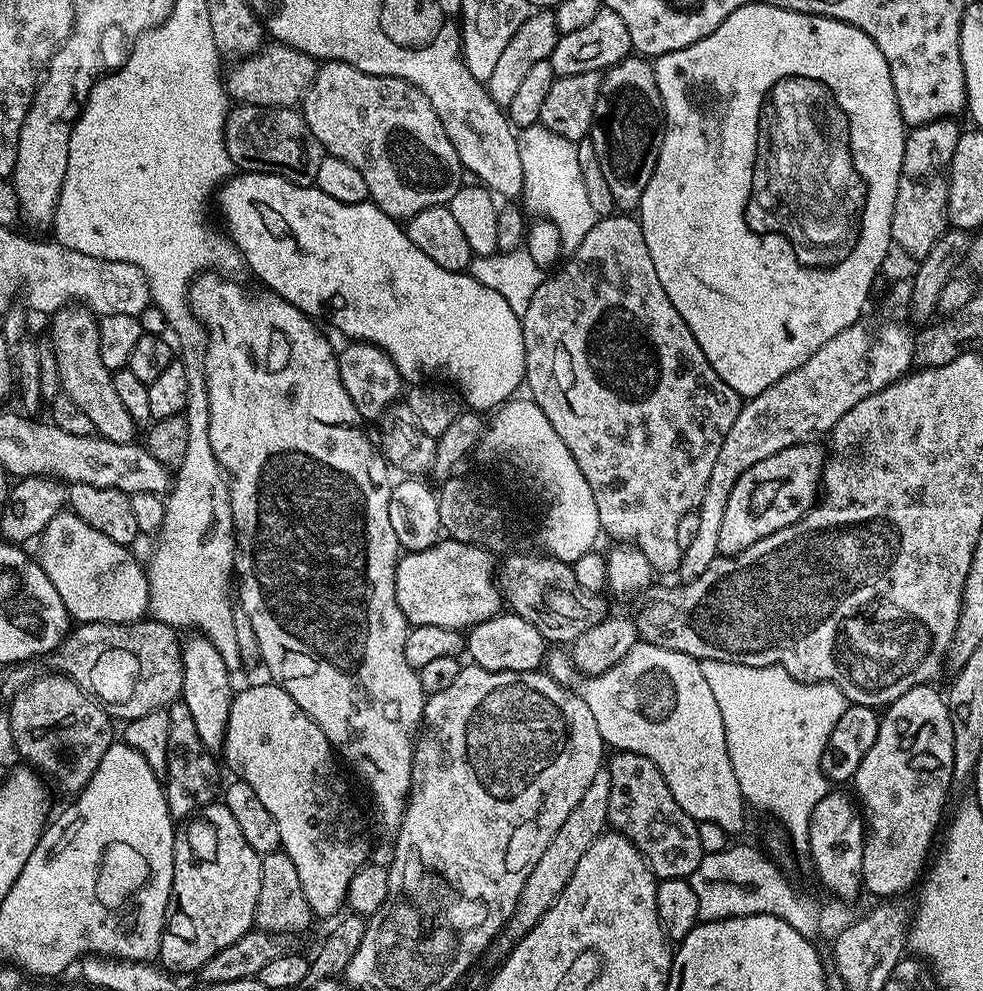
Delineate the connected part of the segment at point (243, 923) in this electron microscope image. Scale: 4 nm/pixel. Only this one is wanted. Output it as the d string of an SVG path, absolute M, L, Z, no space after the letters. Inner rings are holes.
M223 802L208 804L177 831L172 893L158 957L165 969L195 973L218 950L226 950L242 934L253 931L261 859L250 842L242 838L234 814Z

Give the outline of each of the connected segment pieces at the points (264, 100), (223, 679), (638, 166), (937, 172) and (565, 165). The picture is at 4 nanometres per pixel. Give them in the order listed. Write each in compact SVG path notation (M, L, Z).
M279 42L265 43L260 51L235 61L232 69L226 72L228 95L240 104L253 104L259 108L290 108L299 105L308 92L308 87L316 81L318 61L294 46L286 46Z
M192 634L189 640L183 641L180 649L180 657L184 663L184 681L182 682L182 702L190 710L190 715L194 718L194 727L198 729L198 738L208 748L209 752L216 754L224 747L224 735L226 726L230 718L230 706L234 695L232 680L228 677L229 661L224 659L220 651L214 650L214 642L210 642L204 636Z
M630 54L603 73L590 133L602 175L610 185L610 194L614 194L614 202L621 213L639 209L650 174L654 174L663 137L664 103L662 94L658 94L653 61L639 54Z
M949 118L917 124L905 135L902 170L898 178L898 194L892 215L892 243L897 249L900 247L908 256L923 258L926 254L930 254L934 242L938 242L938 238L946 231L948 218L948 177L946 173L952 166L954 146L958 146L958 138L962 131L961 125L958 126L956 123L955 119Z
M540 123L519 129L516 141L518 155L522 158L523 207L529 213L532 211L533 217L550 221L558 230L565 249L576 249L582 238L590 234L598 219L588 201L586 186L582 186L576 144L562 138L562 134L554 134L554 130L546 130Z

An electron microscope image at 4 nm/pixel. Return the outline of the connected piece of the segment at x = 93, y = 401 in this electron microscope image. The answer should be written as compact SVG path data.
M75 302L66 308L59 308L51 313L52 337L50 343L56 361L58 362L58 374L60 375L60 391L74 402L94 422L96 432L110 442L130 444L137 439L138 426L126 406L118 399L118 393L114 390L112 373L106 366L102 366L102 354L98 351L98 330L100 325L95 312Z

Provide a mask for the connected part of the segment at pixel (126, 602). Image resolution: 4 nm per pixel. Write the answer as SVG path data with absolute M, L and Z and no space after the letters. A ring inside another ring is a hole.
M61 510L46 526L43 536L39 537L40 556L38 563L42 571L54 582L58 598L66 606L69 617L82 624L134 624L145 619L148 612L148 579L143 563L136 561L136 556L125 545L98 534L94 526L86 526L70 510Z

